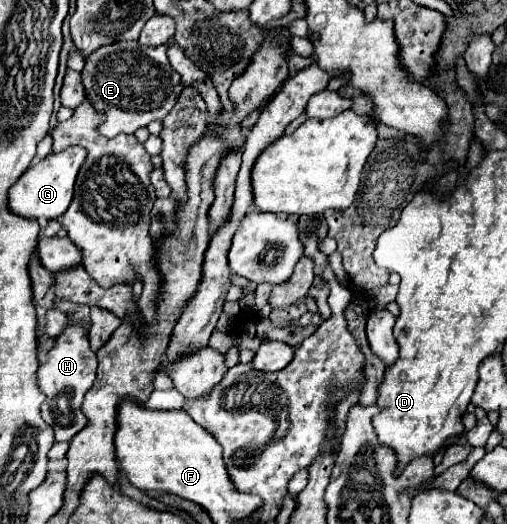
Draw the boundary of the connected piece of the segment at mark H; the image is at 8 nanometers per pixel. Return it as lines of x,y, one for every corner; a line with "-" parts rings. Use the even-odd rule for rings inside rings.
75,323
67,327
65,333
55,339
55,347
47,353
47,361
39,365
39,371
37,371
39,387
47,395
45,403
41,405
41,415
45,423
53,427
57,443
71,441
87,425
87,417
81,411
81,403
83,403
85,393
95,383
97,357
89,347
83,327
87,327
87,323

